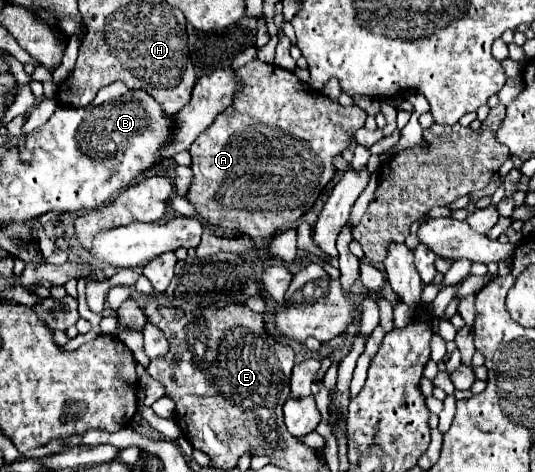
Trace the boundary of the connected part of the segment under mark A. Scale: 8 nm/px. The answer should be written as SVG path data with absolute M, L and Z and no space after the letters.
M252 60L238 68L238 80L244 82L244 90L190 146L194 180L188 198L202 220L248 234L256 242L266 242L278 230L294 224L314 204L336 172L334 158L350 146L352 134L364 126L366 112L358 106L342 108L336 100L304 86L292 72L276 64Z

